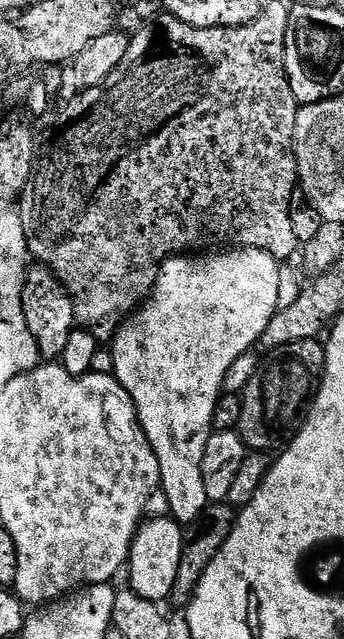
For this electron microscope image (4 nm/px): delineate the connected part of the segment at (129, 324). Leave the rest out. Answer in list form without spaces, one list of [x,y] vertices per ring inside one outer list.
[[[240,247],[238,249],[223,249],[220,255],[211,255],[208,259],[191,259],[195,257],[172,257],[159,269],[159,276],[155,282],[155,288],[147,296],[145,302],[132,314],[130,319],[123,322],[115,338],[110,340],[111,367],[110,370],[121,386],[127,390],[133,404],[133,415],[137,420],[137,426],[147,439],[147,447],[155,457],[157,470],[159,472],[159,485],[165,493],[168,501],[168,512],[170,518],[180,525],[190,525],[209,505],[205,497],[205,483],[201,477],[201,457],[205,457],[205,445],[213,434],[213,413],[215,406],[223,391],[223,382],[237,357],[248,354],[253,345],[260,342],[265,333],[266,326],[273,318],[276,311],[281,307],[279,301],[279,290],[283,287],[283,279],[279,276],[280,260],[275,259],[267,251],[256,247]]]

